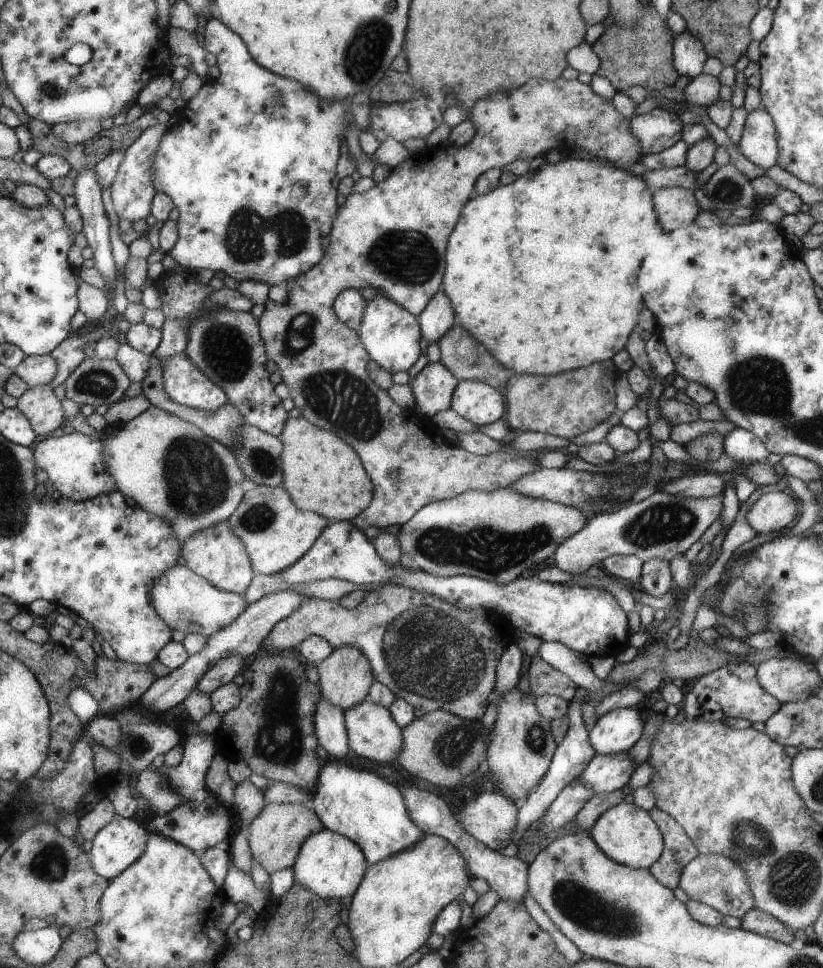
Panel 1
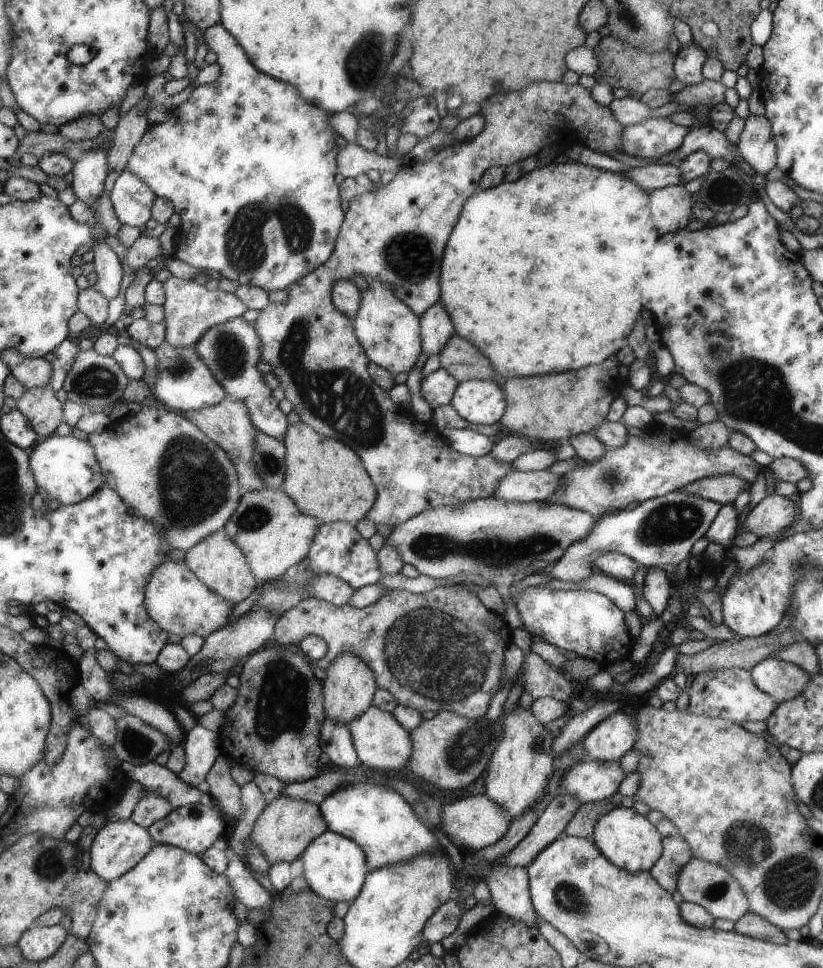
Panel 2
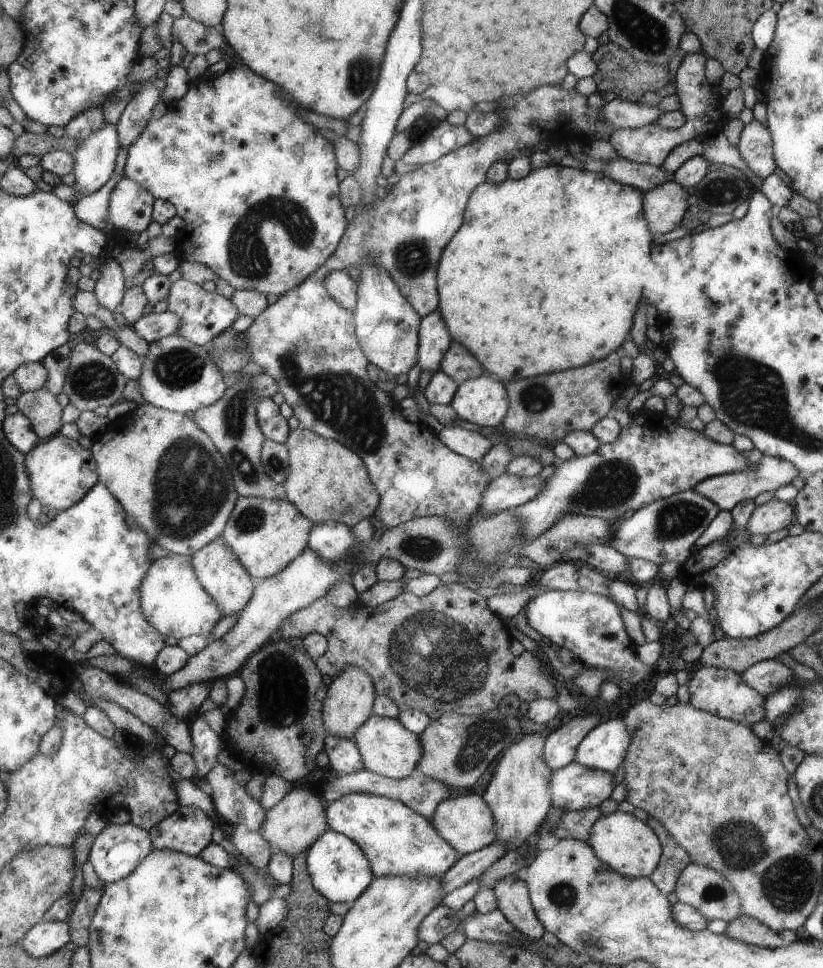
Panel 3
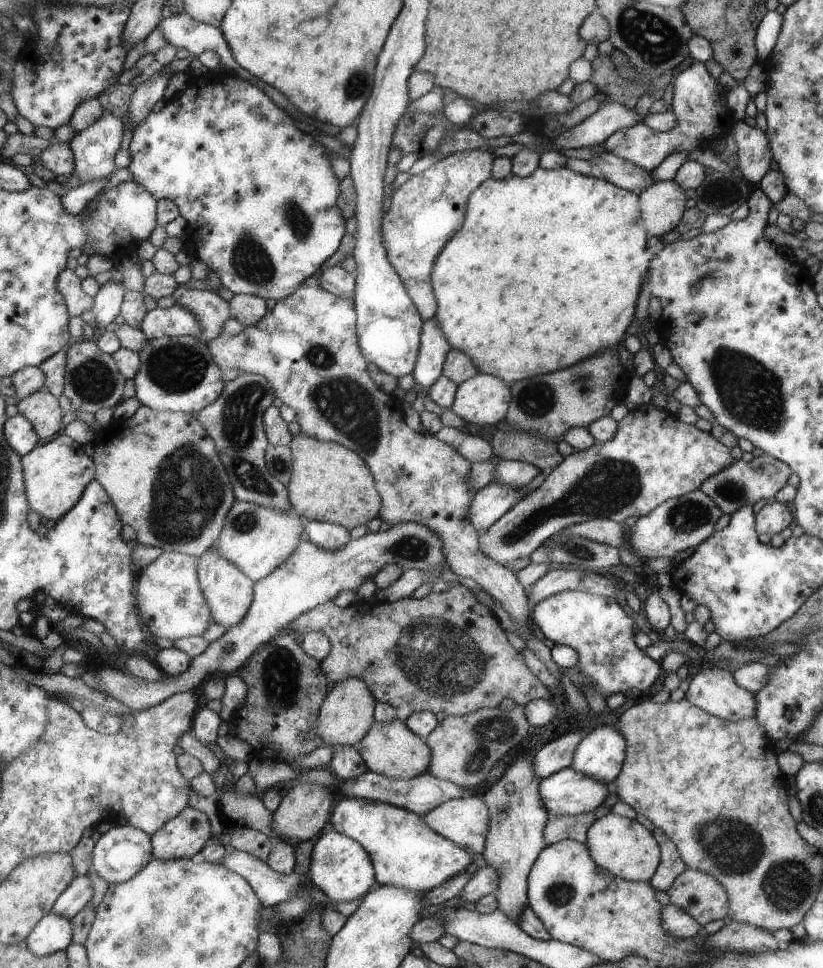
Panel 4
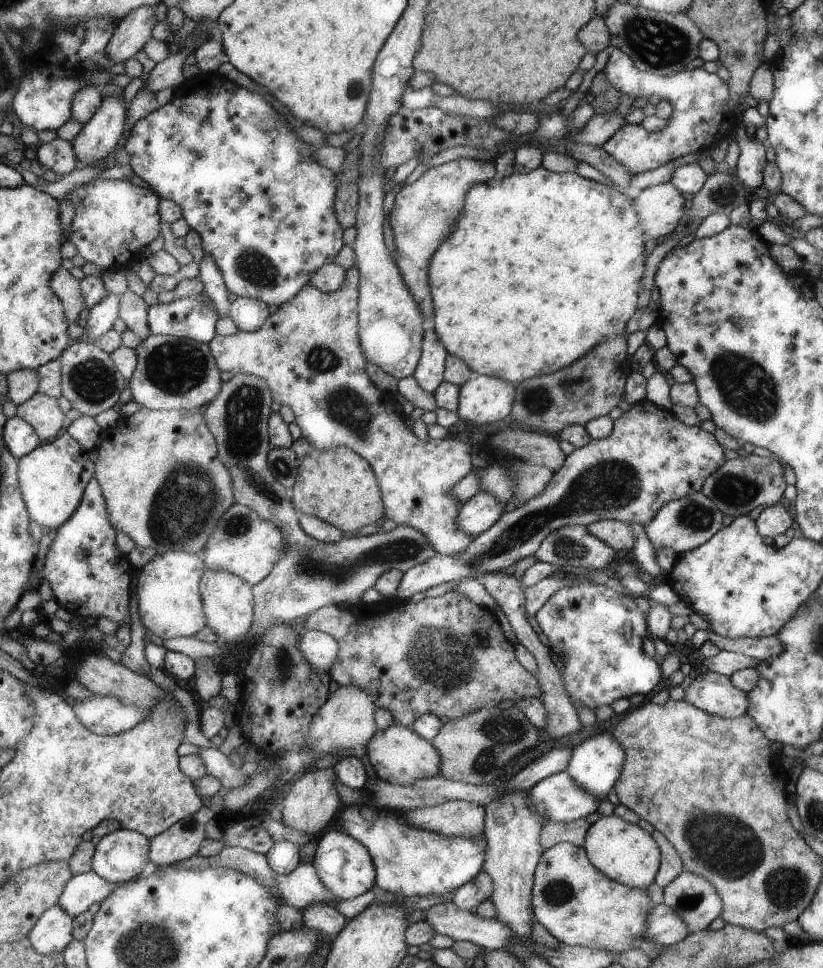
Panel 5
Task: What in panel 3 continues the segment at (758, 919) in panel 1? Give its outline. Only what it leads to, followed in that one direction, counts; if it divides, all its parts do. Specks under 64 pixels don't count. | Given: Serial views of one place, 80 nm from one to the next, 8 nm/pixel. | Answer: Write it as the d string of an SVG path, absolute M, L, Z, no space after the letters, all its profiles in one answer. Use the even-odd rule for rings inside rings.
M739 915L733 921L729 921L723 933L733 940L763 948L772 949L787 944L777 932L745 915Z

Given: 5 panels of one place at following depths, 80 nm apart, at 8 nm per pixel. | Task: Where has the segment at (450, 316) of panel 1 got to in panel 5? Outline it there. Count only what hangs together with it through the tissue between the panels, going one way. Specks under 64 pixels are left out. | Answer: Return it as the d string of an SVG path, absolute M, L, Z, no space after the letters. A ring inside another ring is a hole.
M433 329L422 331L422 354L419 357L417 368L412 376L419 388L425 392L432 392L438 388L445 369L445 360L448 352L446 347L439 342L438 335Z

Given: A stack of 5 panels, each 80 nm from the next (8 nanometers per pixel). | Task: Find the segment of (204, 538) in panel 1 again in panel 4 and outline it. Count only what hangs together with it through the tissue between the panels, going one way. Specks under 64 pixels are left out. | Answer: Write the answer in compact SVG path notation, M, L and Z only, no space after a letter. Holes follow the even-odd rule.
M213 547L199 559L198 571L200 585L205 593L214 622L221 624L227 630L233 625L238 625L238 622L245 618L253 600L254 582Z

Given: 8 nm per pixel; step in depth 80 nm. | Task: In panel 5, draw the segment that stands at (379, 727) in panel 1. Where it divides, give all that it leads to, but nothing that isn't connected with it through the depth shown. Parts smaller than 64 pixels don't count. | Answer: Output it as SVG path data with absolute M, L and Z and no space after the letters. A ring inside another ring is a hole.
M390 724L386 729L376 730L367 746L360 753L366 756L377 779L391 784L410 785L413 781L439 775L441 760L438 750L427 739L415 734L410 727Z

